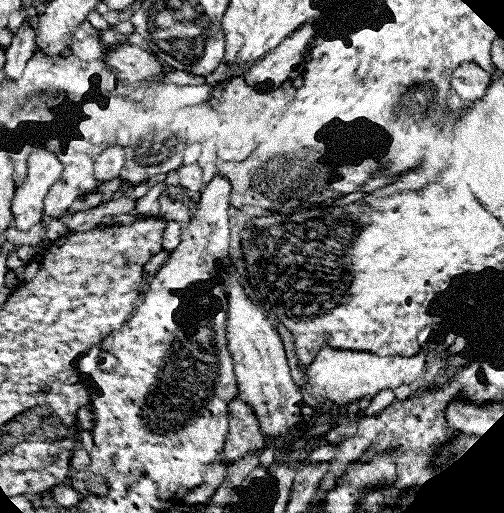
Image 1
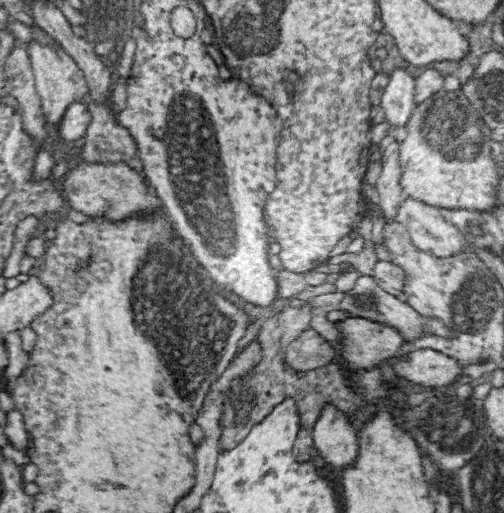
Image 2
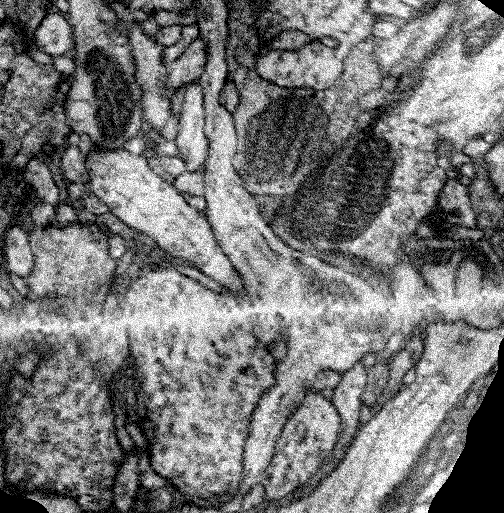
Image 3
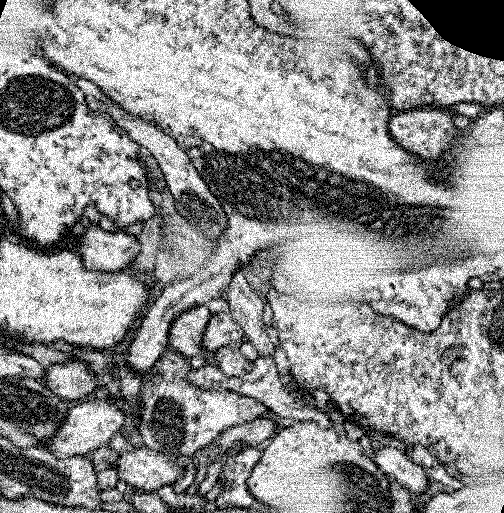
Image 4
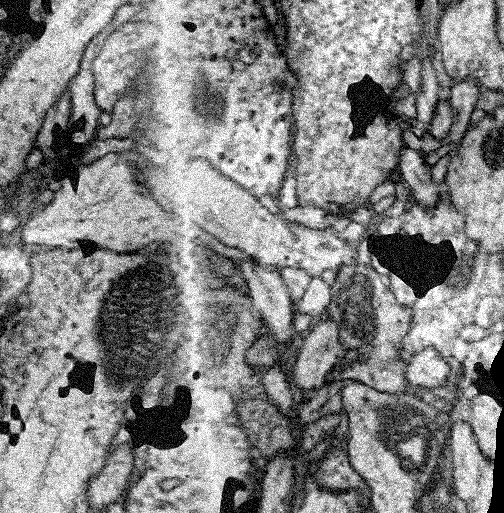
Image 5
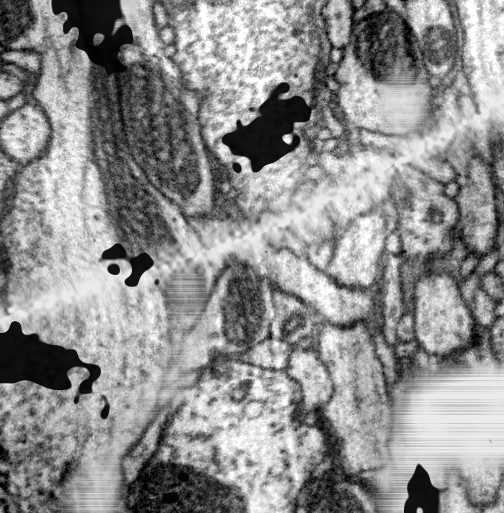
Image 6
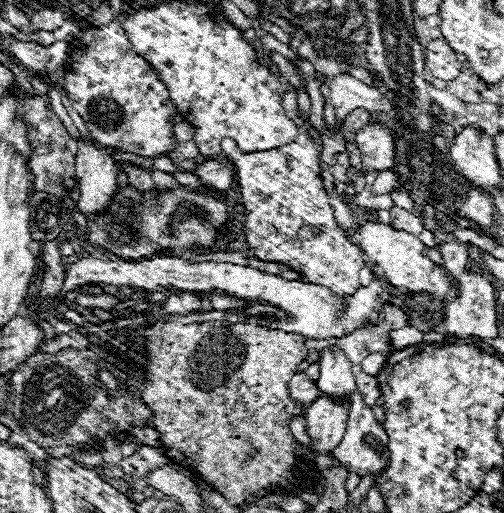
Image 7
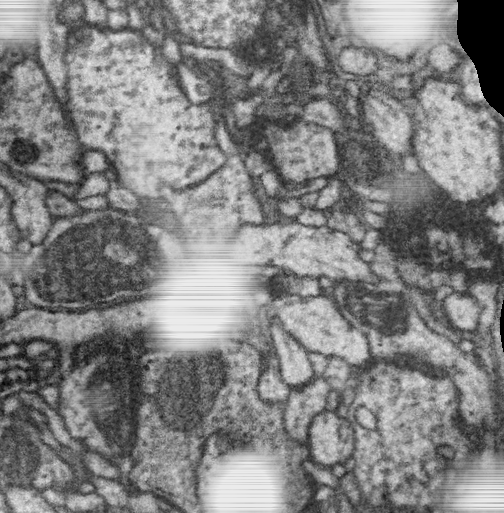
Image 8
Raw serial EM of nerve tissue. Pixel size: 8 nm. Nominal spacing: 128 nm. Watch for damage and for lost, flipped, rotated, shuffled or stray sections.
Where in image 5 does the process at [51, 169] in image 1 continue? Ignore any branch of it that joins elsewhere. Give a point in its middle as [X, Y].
[412, 168]

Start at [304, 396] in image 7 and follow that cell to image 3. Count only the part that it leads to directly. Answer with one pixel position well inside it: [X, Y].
[229, 95]

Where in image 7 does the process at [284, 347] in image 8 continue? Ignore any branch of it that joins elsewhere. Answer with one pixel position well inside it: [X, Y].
[337, 382]

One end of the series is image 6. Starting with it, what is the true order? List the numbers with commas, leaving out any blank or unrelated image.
6, 4, 2, 1, 5, 3, 8, 7

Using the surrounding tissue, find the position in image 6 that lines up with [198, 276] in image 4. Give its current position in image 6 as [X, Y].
[305, 301]

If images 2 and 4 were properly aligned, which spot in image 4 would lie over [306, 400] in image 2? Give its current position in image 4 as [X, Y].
[130, 233]

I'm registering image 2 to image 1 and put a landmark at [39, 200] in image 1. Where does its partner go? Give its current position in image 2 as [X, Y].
[411, 219]

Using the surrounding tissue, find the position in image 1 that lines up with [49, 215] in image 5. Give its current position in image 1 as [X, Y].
[367, 383]

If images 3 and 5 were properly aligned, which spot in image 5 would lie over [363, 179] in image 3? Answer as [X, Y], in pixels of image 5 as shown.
[109, 356]

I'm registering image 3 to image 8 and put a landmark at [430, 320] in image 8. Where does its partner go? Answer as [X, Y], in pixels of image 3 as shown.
[67, 36]

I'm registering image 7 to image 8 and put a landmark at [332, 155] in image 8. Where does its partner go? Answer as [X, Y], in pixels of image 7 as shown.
[396, 148]

